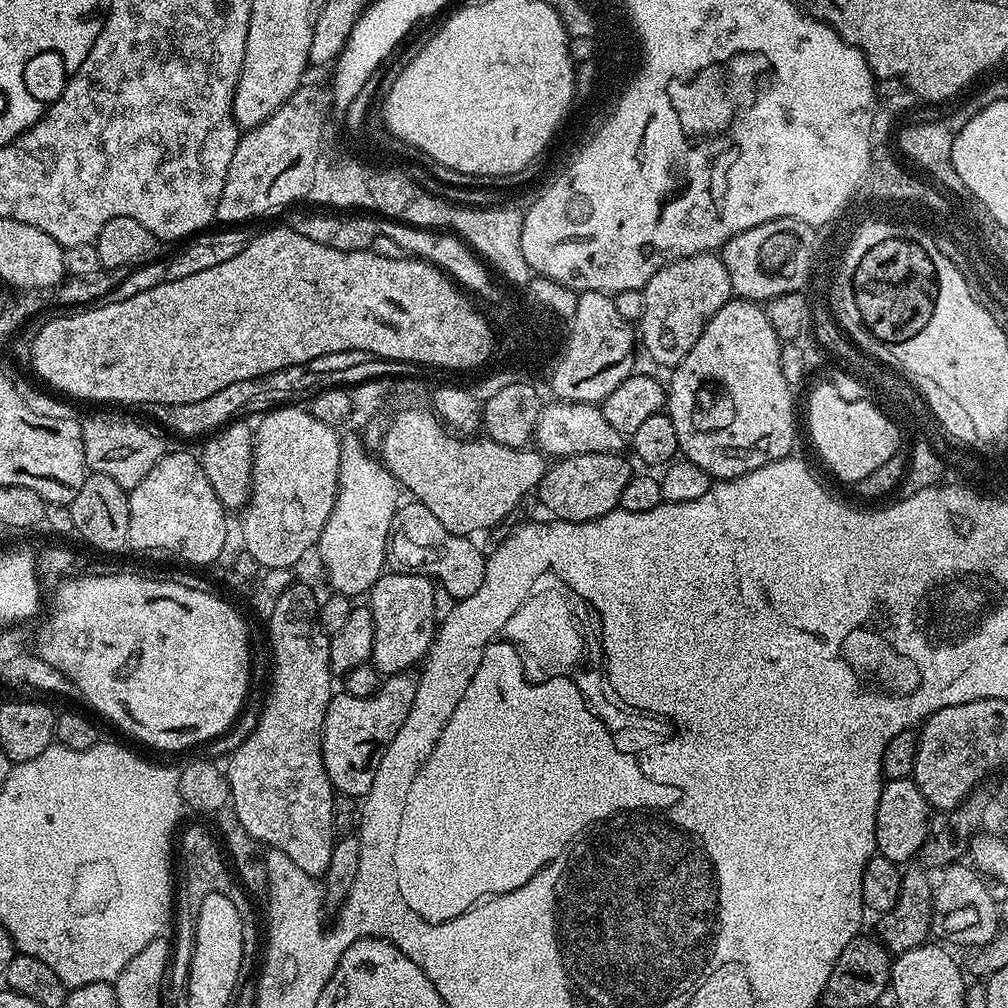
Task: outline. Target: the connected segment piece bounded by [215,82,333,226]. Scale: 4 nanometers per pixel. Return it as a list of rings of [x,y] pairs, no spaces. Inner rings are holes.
[[[305,82],[298,90],[294,90],[294,94],[290,94],[290,98],[286,98],[282,106],[278,106],[278,110],[274,110],[274,114],[270,114],[270,118],[266,118],[266,122],[247,129],[240,137],[227,170],[227,180],[216,207],[215,221],[224,223],[221,224],[224,226],[234,226],[232,224],[236,222],[264,216],[267,212],[278,211],[279,208],[287,209],[292,206],[287,204],[292,204],[295,200],[303,201],[314,179],[314,162],[320,153],[320,142],[326,136],[324,123],[330,117],[332,107],[332,94],[327,87],[319,88],[316,84]]]

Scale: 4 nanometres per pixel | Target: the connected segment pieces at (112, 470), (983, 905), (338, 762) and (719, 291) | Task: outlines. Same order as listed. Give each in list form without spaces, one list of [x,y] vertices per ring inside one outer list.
[[[100,410],[97,416],[83,417],[80,429],[84,443],[84,462],[89,473],[106,474],[106,478],[114,478],[114,482],[118,482],[118,486],[130,490],[134,486],[138,486],[138,482],[142,482],[142,478],[146,478],[146,474],[150,474],[150,470],[154,470],[156,463],[169,451],[170,445],[164,441],[165,433],[159,427],[153,426],[151,423],[143,424],[142,421],[135,420],[132,416],[119,416],[116,412],[119,411]]]
[[[953,862],[939,873],[938,879],[935,881],[932,889],[932,932],[940,935],[941,941],[947,942],[949,945],[957,944],[960,948],[972,948],[971,950],[979,950],[984,945],[991,942],[998,935],[1002,928],[1000,918],[1000,909],[998,907],[997,897],[992,897],[992,892],[987,888],[985,877],[964,862]]]
[[[405,670],[383,677],[376,692],[366,698],[336,694],[328,703],[322,730],[322,758],[326,774],[339,795],[353,798],[368,795],[382,754],[390,746],[394,734],[398,734],[402,722],[406,722],[410,706],[414,706],[417,677],[412,675]]]
[[[703,252],[697,256],[687,256],[681,260],[669,260],[661,266],[659,270],[646,282],[642,289],[644,297],[642,298],[642,314],[638,321],[638,336],[642,341],[644,339],[644,348],[652,355],[652,360],[656,364],[668,364],[675,366],[690,354],[694,342],[702,334],[702,330],[722,310],[722,306],[733,299],[732,283],[730,274],[726,274],[726,266],[719,255],[711,252]]]

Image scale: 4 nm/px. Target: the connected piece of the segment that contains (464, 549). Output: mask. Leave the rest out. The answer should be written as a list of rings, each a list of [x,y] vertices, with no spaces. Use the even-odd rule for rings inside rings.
[[[415,502],[406,504],[397,511],[396,519],[390,522],[387,563],[396,570],[419,570],[443,591],[449,592],[453,601],[470,598],[470,594],[483,588],[489,561],[480,553],[475,539],[450,534],[442,522],[438,522],[438,518],[426,510],[426,506]]]

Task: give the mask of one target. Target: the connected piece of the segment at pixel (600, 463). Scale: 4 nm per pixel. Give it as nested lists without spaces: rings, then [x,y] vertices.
[[[615,452],[598,454],[578,454],[566,456],[549,463],[540,479],[538,497],[552,511],[553,517],[573,520],[581,524],[613,512],[619,505],[620,495],[626,482],[634,474],[634,468],[624,461],[623,455]]]

